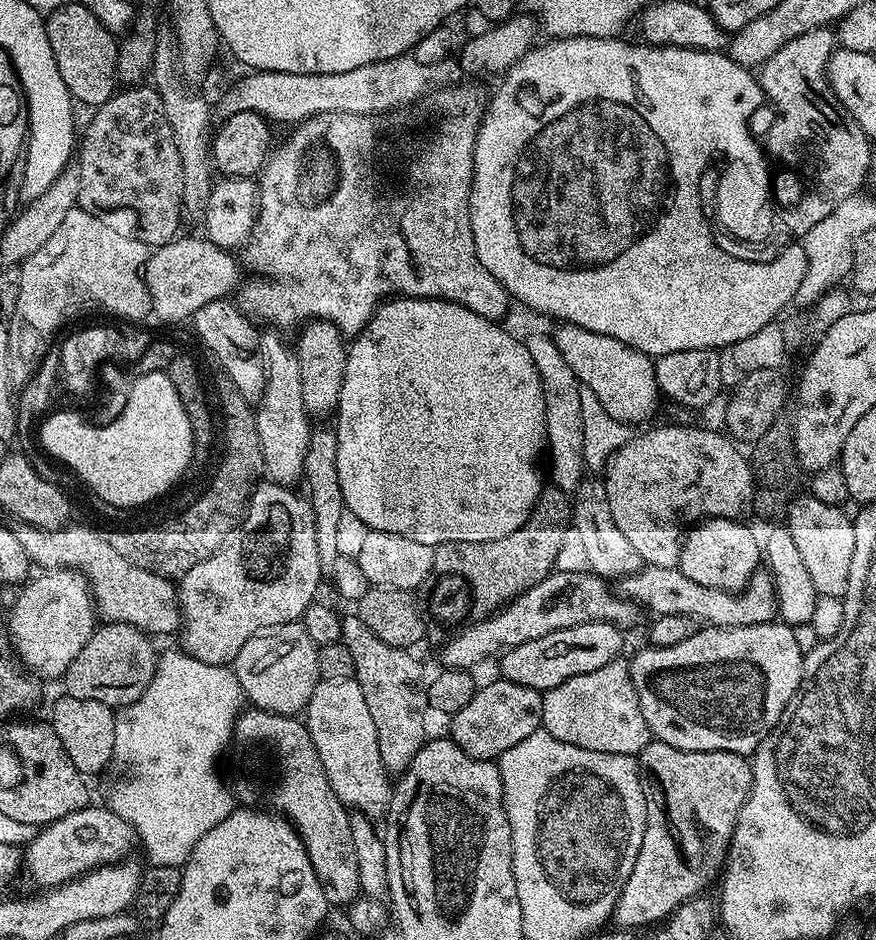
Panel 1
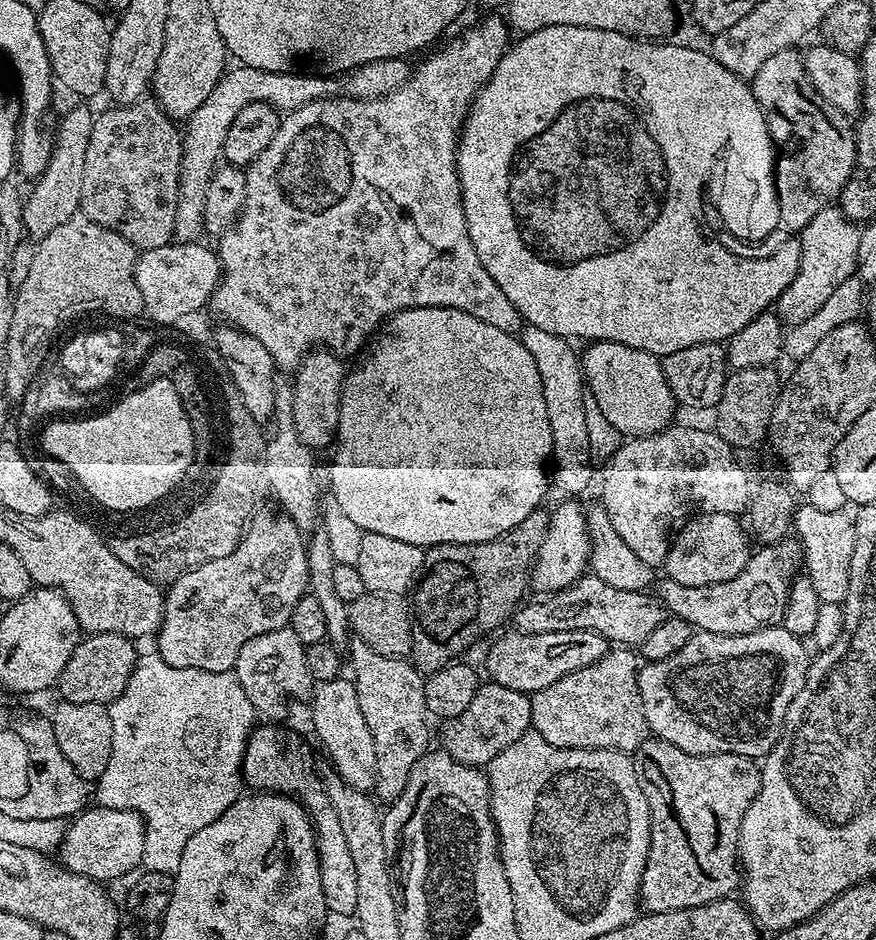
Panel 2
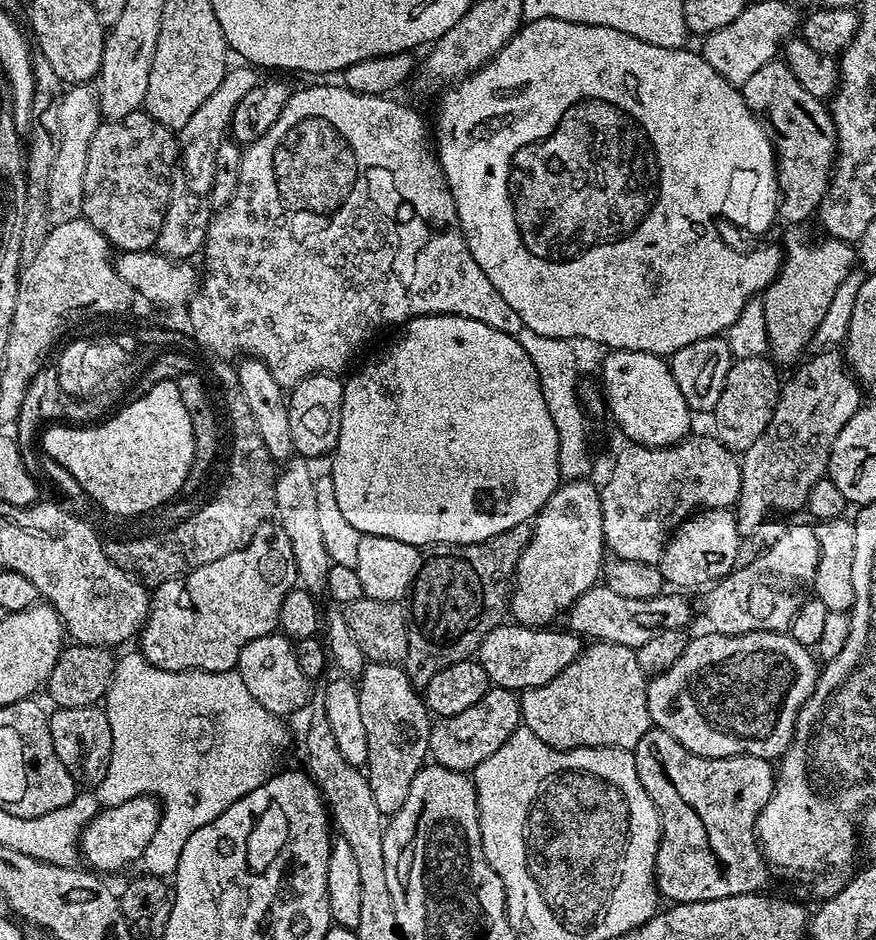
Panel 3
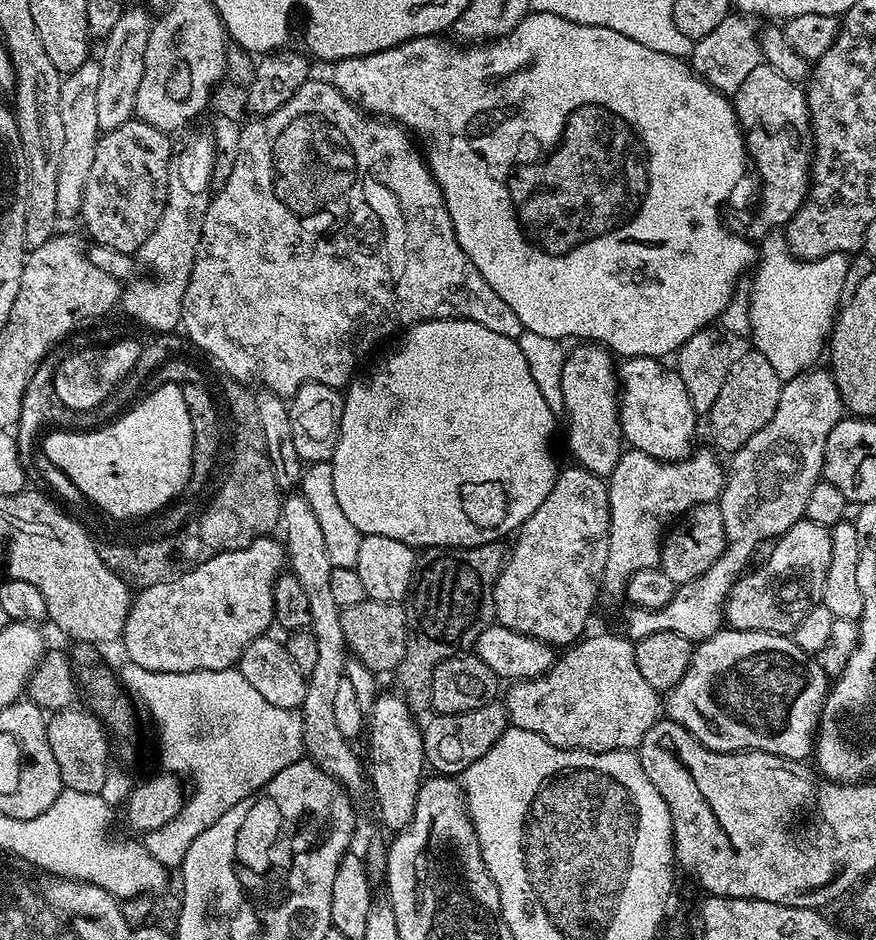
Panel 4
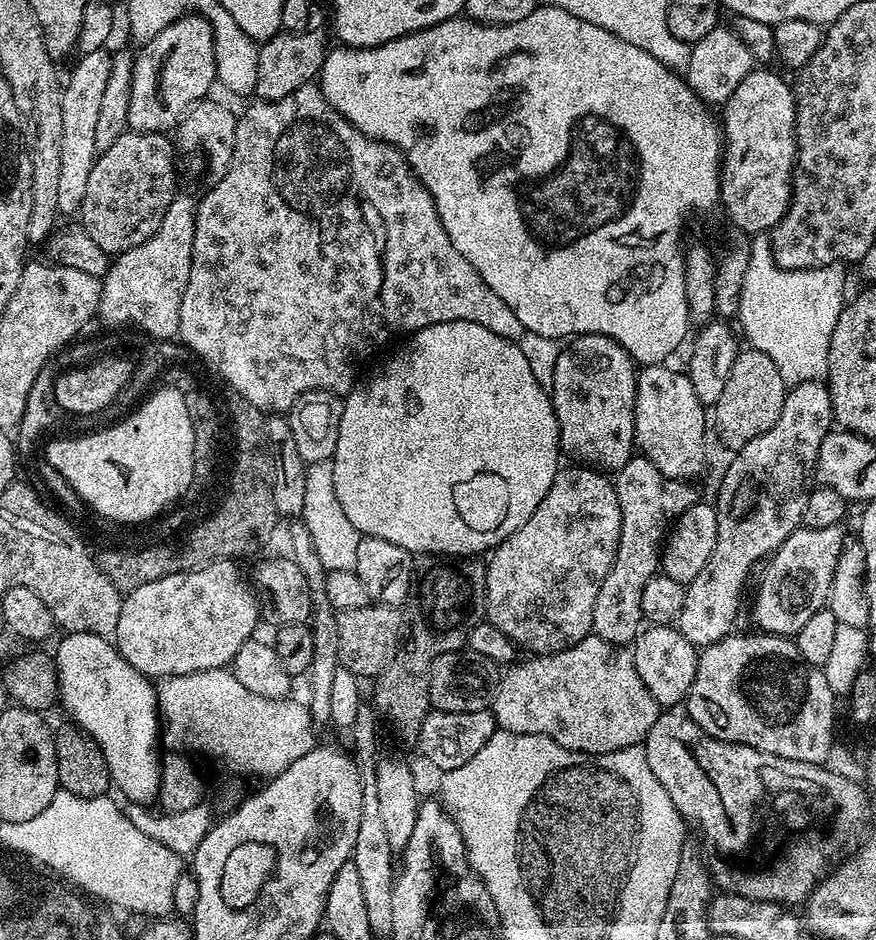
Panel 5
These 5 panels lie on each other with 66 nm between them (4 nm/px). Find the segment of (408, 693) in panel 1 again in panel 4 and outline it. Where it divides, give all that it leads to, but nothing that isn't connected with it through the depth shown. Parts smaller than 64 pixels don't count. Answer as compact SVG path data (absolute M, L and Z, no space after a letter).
M389 690L388 693L377 695L375 702L373 702L373 708L369 710L366 715L366 737L368 736L368 760L366 756L366 775L370 781L370 796L376 799L376 808L380 811L380 820L389 828L389 833L395 834L401 832L404 828L408 826L410 818L414 818L414 806L418 802L418 790L420 789L422 781L426 776L426 763L424 758L424 748L423 748L423 731L421 725L416 725L417 717L414 715L411 708L408 707L408 703L404 700L403 695L397 694L395 691Z

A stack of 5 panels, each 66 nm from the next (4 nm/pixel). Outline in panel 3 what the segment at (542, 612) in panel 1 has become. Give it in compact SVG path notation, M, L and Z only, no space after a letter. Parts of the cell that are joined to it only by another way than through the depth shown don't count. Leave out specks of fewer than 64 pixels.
M597 586L586 590L582 598L578 598L566 613L567 631L575 632L581 638L592 642L605 640L618 646L640 648L654 634L662 630L675 628L687 629L692 620L692 608L688 605L687 595L661 594L654 598L625 598L623 594L614 594L614 590Z

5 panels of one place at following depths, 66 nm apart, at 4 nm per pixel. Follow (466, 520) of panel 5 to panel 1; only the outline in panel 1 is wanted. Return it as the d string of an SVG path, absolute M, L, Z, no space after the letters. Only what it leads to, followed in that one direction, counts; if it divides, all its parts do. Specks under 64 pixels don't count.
M398 296L383 301L368 325L347 345L348 357L340 403L336 405L334 413L338 482L341 483L345 509L358 514L369 530L402 534L406 538L414 538L414 542L433 546L446 542L490 542L494 538L514 534L514 530L518 530L518 526L522 526L522 522L526 522L532 513L542 491L536 463L540 460L540 454L542 458L545 447L543 384L525 341L521 337L511 336L500 327L504 326L449 300L418 300L415 296Z

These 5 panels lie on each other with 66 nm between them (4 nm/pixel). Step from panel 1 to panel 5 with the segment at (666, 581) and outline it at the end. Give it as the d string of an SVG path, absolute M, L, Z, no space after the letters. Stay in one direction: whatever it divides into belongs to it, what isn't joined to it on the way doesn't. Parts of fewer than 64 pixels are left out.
M841 525L826 526L825 528L796 529L778 545L770 557L769 566L762 579L756 587L756 624L761 633L774 636L795 637L798 630L804 625L813 614L826 607L830 586L834 582L834 566L838 566L838 554L842 554L846 543L844 537L845 529Z

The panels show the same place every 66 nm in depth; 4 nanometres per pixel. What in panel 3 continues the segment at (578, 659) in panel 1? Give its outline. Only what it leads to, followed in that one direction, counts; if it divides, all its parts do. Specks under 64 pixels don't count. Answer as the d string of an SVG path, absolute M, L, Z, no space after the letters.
M505 622L499 624L486 638L482 638L478 659L482 670L486 670L489 685L498 688L511 688L523 690L546 686L574 658L578 658L582 651L581 637L575 632L561 630L561 632L548 632L547 627L527 628L525 624Z

